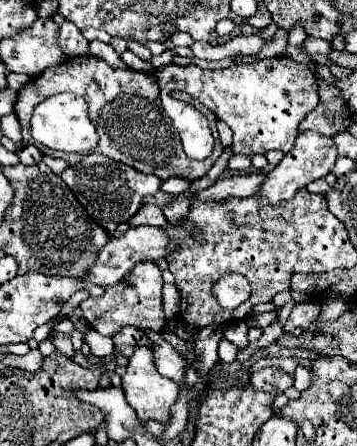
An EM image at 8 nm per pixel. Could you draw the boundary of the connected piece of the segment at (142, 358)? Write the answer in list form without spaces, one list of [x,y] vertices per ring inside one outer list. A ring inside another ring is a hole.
[[[137,346],[133,356],[129,358],[127,372],[123,376],[123,392],[127,402],[135,408],[139,420],[159,420],[159,422],[169,422],[171,418],[171,406],[175,404],[179,396],[179,384],[175,384],[171,378],[163,378],[153,362],[153,350],[145,346]]]

